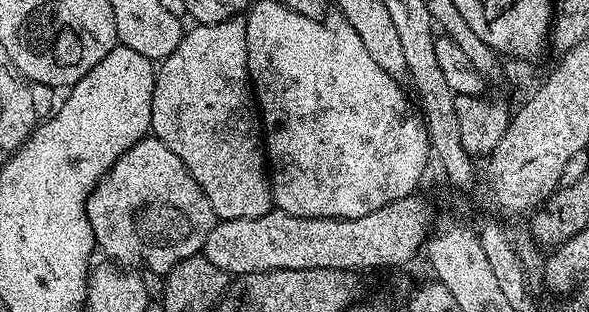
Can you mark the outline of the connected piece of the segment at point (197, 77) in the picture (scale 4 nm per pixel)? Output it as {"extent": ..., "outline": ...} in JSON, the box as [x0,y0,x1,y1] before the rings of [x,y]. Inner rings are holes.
{"extent":[150,16,272,221],"outline":[[[241,16],[228,19],[224,23],[212,23],[211,25],[195,24],[187,28],[182,34],[180,43],[172,55],[168,55],[157,66],[154,74],[154,90],[152,91],[152,119],[150,120],[150,133],[157,137],[184,167],[200,183],[208,203],[212,203],[212,211],[218,221],[231,221],[232,219],[256,219],[260,215],[271,212],[272,209],[272,190],[270,188],[270,178],[268,176],[268,162],[264,152],[264,130],[260,120],[260,114],[256,108],[256,98],[252,92],[250,83],[250,72],[248,71],[248,31],[246,30],[245,20]]]}

